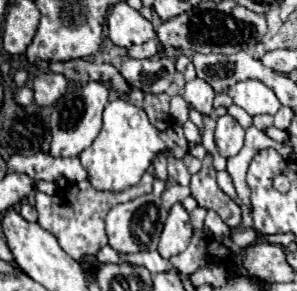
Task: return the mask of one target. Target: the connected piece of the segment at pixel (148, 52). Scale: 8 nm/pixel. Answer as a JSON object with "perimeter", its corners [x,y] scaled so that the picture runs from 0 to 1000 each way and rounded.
{"perimeter":[[[505,137],[492,151],[471,151],[471,158],[438,158],[431,165],[431,192],[438,199],[512,199],[512,192],[532,192],[545,179],[532,137]]]}

